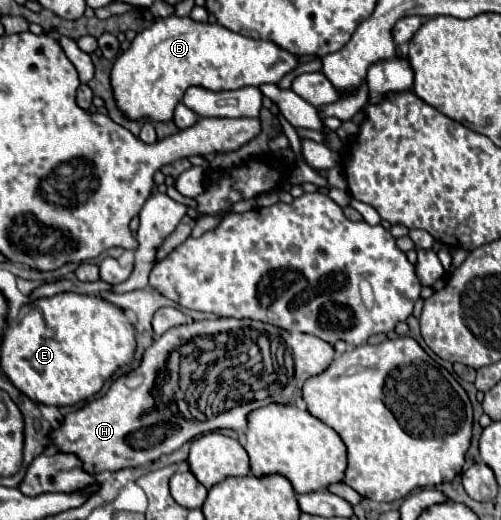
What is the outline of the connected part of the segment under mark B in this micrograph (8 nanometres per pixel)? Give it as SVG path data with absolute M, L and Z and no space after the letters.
M168 16L162 20L152 22L148 28L144 28L134 40L132 46L120 54L114 62L110 84L114 92L114 100L118 110L128 120L150 120L150 122L170 122L176 104L182 100L184 92L192 86L200 86L212 92L220 90L238 90L244 86L260 86L266 82L276 84L284 74L288 74L296 66L296 56L290 52L278 48L274 42L254 40L242 34L236 34L220 24L202 24L192 18L180 18L180 16Z

